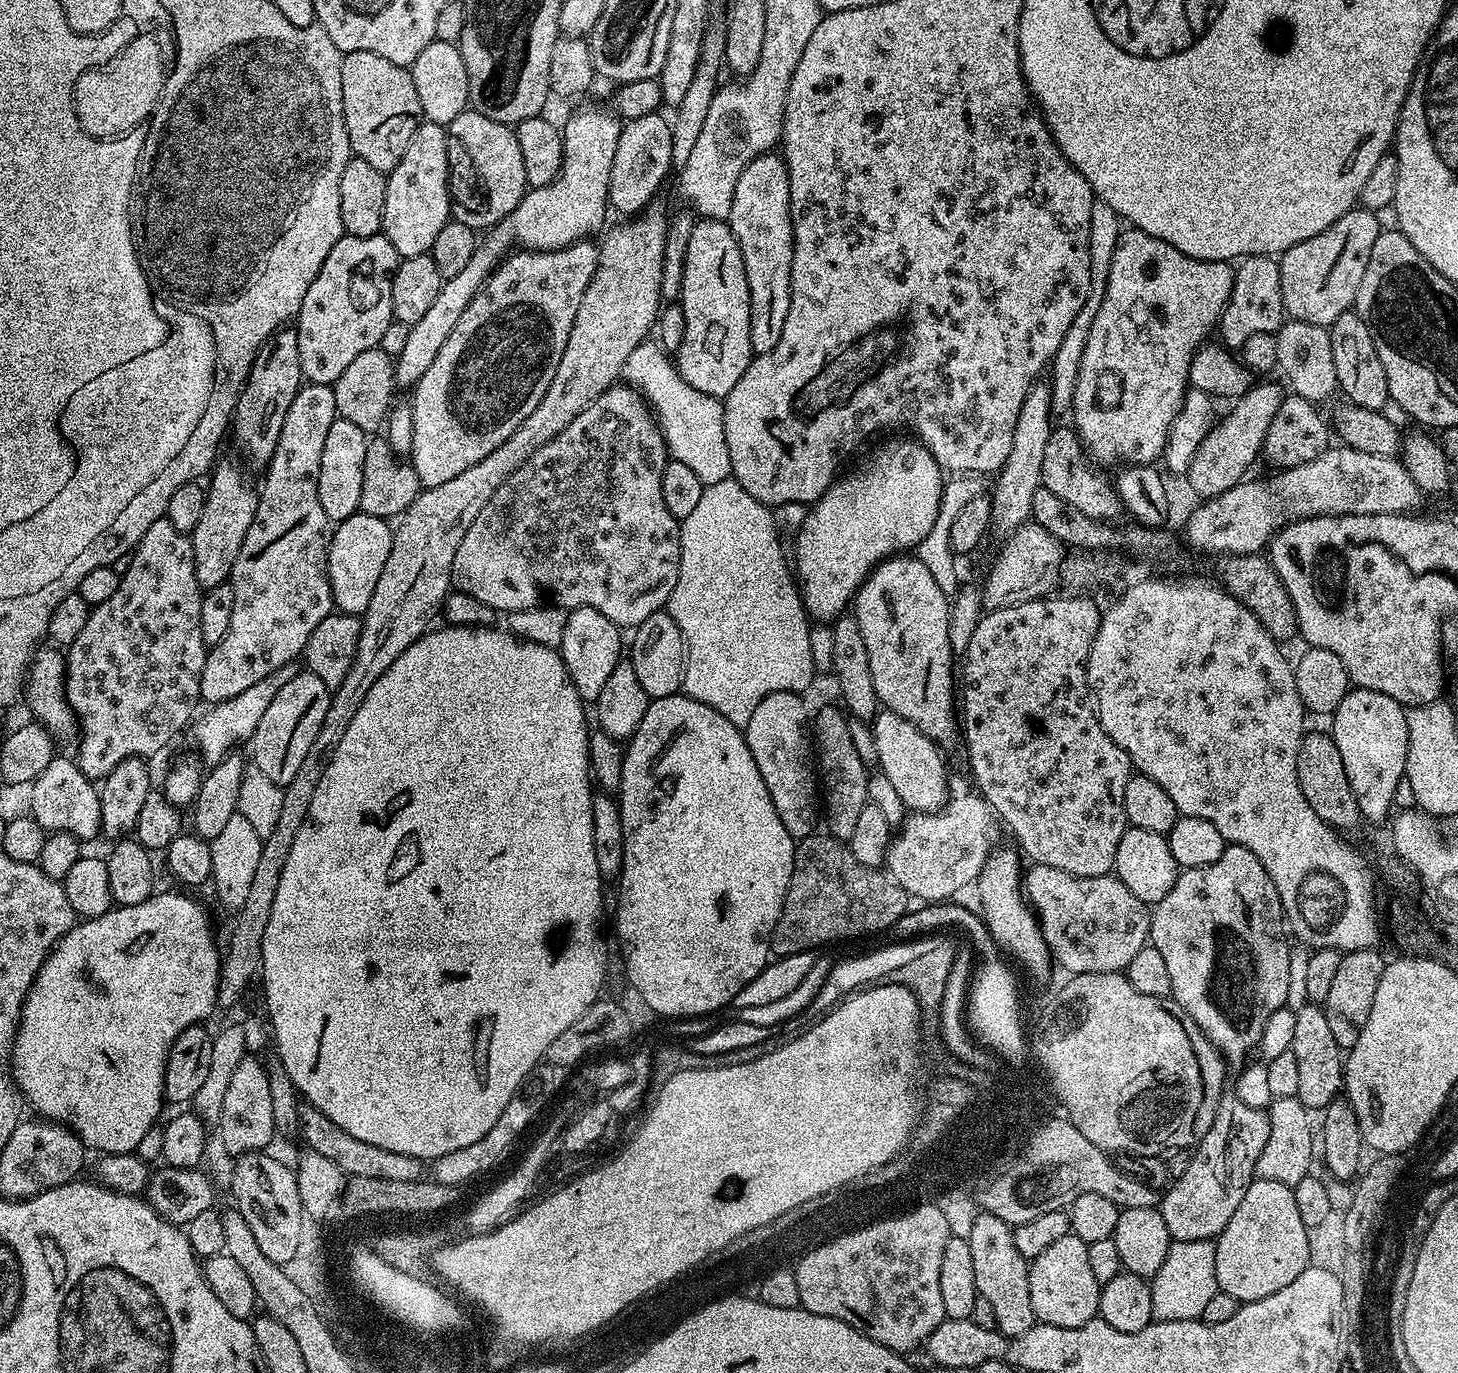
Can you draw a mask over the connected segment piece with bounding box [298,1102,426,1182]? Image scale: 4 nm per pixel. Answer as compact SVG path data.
M304 1102L299 1105L299 1133L304 1134L304 1140L311 1151L322 1154L322 1158L330 1158L334 1166L344 1171L345 1177L351 1178L382 1178L385 1182L414 1182L425 1179L425 1161L407 1156L394 1154L394 1150L382 1150L382 1146L370 1146L370 1142L362 1142L362 1138L354 1138L354 1134L346 1134L342 1126L330 1122L326 1114L322 1114L314 1105Z

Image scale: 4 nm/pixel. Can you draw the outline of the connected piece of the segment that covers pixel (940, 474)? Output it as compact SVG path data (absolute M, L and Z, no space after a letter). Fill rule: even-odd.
M904 438L908 440L892 440L885 448L880 448L876 452L876 457L869 462L865 468L860 468L857 472L852 472L849 476L841 475L833 480L831 486L820 495L820 499L811 505L810 511L807 513L803 524L795 529L796 536L796 560L794 556L794 572L798 577L799 587L802 589L804 597L804 609L808 611L809 617L816 622L832 622L836 617L845 611L844 608L853 603L854 597L864 579L875 570L878 565L887 560L893 554L904 554L909 550L915 549L918 544L926 538L926 534L930 533L930 529L934 525L934 520L938 515L939 500L942 498L943 488L946 483L946 476L942 469L938 466L938 462L930 454L930 450L926 450L924 445L915 438Z

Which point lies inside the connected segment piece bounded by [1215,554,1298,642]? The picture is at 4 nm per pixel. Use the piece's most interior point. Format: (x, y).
(1252, 579)

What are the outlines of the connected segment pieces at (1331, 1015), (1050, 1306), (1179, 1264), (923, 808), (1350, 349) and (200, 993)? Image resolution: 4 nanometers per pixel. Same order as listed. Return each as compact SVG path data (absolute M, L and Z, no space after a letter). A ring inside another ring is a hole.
M1376 948L1354 950L1341 955L1334 983L1330 986L1330 994L1326 994L1323 1010L1326 1023L1334 1033L1334 1042L1342 1050L1350 1049L1358 1042L1358 1034L1366 1026L1366 1018L1370 1018L1370 1006L1374 1006L1374 994L1378 991L1378 982L1384 973L1386 956Z
M1069 1234L1058 1238L1058 1242L1053 1242L1047 1250L1038 1254L1036 1260L1031 1261L1028 1270L1030 1302L1039 1323L1069 1328L1097 1319L1102 1286L1090 1271L1087 1249L1088 1244L1082 1242L1082 1238Z
M1173 1240L1170 1250L1166 1254L1166 1262L1162 1262L1162 1270L1151 1277L1152 1285L1152 1314L1156 1320L1198 1320L1206 1302L1214 1298L1212 1291L1212 1275L1216 1273L1216 1246L1213 1241L1199 1240L1196 1248L1188 1248L1185 1240Z
M887 710L877 711L871 725L874 746L878 750L879 771L890 778L890 783L898 793L898 798L902 798L905 809L912 812L934 812L947 804L950 799L948 776L944 773L941 749L936 741L922 734L918 726Z
M1349 310L1341 314L1330 325L1330 331L1339 391L1345 392L1348 395L1345 397L1360 408L1371 412L1381 411L1384 405L1389 403L1390 397L1386 382L1386 370L1382 370L1382 358L1378 358L1378 350L1374 346L1370 326L1356 311Z
M157 891L150 898L146 898L146 902L138 902L138 906L113 906L109 912L98 918L80 920L73 924L72 929L52 949L48 961L40 967L40 973L36 975L28 997L24 999L24 1009L20 1011L20 1026L10 1057L10 1071L27 1107L32 1107L37 1117L67 1124L84 1145L89 1149L97 1148L97 1153L135 1152L138 1142L142 1142L142 1138L146 1138L146 1134L159 1121L156 1119L160 1116L160 1107L165 1107L166 1104L164 1067L170 1054L170 1046L174 1046L182 1030L186 1030L191 1024L207 1021L208 1004L216 1004L216 982L221 959L221 949L216 949L216 940L212 937L212 928L208 925L208 916L204 913L203 906L180 892Z

